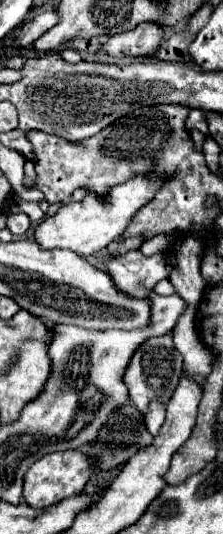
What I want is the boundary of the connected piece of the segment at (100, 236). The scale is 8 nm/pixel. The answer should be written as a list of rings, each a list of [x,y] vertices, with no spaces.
[[[135,176],[129,182],[111,188],[107,200],[101,200],[95,194],[87,194],[83,202],[63,204],[55,216],[45,218],[35,228],[33,240],[45,250],[65,248],[65,250],[73,250],[75,254],[79,254],[83,258],[93,256],[99,250],[103,250],[109,242],[121,238],[121,234],[125,232],[133,214],[153,198],[153,194],[159,190],[159,186],[161,186],[161,180],[155,180],[153,176],[149,176],[149,178]]]

